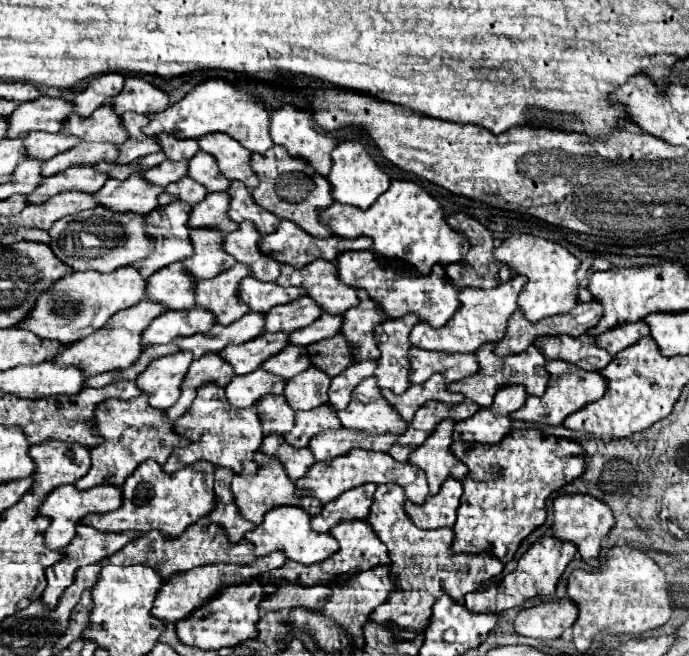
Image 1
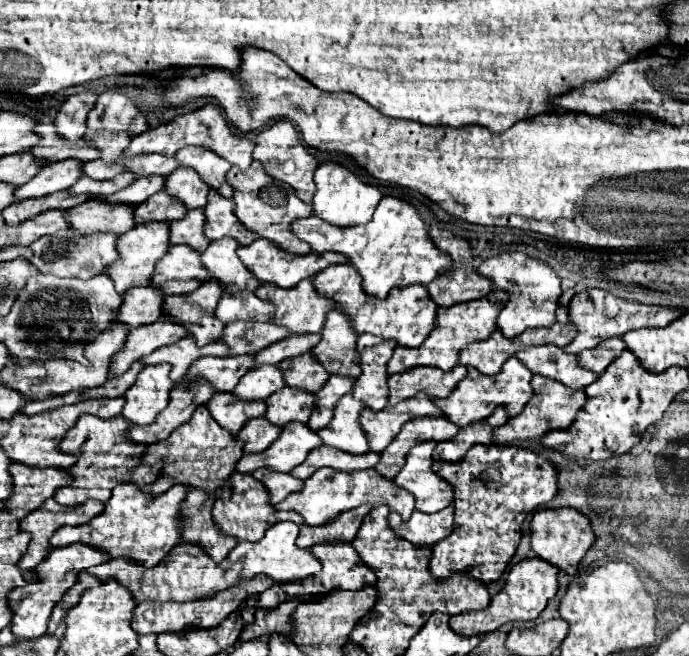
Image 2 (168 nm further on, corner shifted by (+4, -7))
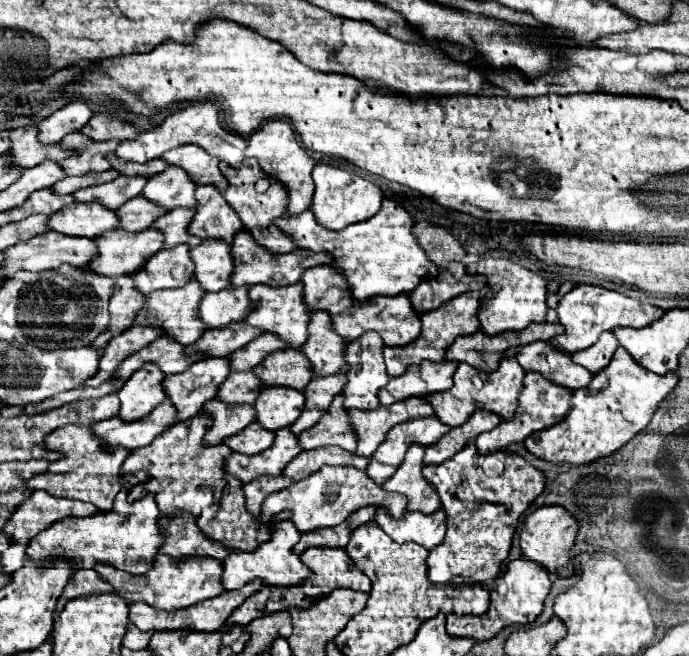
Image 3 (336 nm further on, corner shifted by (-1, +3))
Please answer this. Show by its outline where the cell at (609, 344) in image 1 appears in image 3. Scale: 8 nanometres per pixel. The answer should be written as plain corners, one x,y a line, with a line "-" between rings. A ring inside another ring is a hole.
603,332
601,340
597,340
597,344
593,344
593,346
581,350
581,352
575,352
573,362
581,364
581,366
589,368
589,372
597,374
599,370
603,370
611,362
617,346
619,344
617,344
615,334
613,332

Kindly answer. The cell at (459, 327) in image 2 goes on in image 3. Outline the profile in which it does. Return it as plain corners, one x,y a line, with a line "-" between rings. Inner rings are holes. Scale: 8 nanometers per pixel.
461,294
455,296
453,300
449,300
447,304
443,304
441,308
433,310
433,312
423,312
421,314
421,322
423,322
423,330
421,336
413,342
407,344
405,348
385,348
383,356
385,356
385,364
387,364
387,372
389,376
399,376
401,372
405,372
411,364
421,364
423,360
433,360
433,362
443,362
447,348
459,338
459,336
467,336
473,334
481,328
481,322
477,318
481,300
477,296
469,296
469,294

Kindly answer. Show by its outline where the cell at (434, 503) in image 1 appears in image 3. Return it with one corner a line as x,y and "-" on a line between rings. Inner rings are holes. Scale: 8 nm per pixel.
377,508
375,522
387,532
395,542
417,542
431,550
441,544
447,532
447,514
439,508
433,514
407,512
403,518
393,518
385,508

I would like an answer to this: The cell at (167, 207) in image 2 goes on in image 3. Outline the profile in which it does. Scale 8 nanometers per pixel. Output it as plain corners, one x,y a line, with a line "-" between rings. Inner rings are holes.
135,196
133,200
127,200
117,214
121,216
121,228
129,230
129,232
141,232
145,228
149,228
161,214
165,214
167,210
157,206
155,202
143,198
143,196

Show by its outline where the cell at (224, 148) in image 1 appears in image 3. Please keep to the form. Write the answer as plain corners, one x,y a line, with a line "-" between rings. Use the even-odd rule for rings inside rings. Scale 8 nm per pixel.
185,144
181,148
175,148
173,152
165,152
163,158
169,164
181,166
185,172
189,172
189,176
197,184
213,184
221,192
225,192
225,188
229,188
229,182
225,180
225,176
221,176
219,160
215,156
211,156
209,152
205,152
201,146

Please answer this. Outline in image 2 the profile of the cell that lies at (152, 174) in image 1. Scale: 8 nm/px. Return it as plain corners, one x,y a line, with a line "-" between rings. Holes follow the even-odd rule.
148,176
148,178
138,178
132,182
128,188
118,190
116,194
104,196
100,200
106,200
110,204
128,204
128,206
138,206
152,194
160,192
164,188
164,178
162,176

